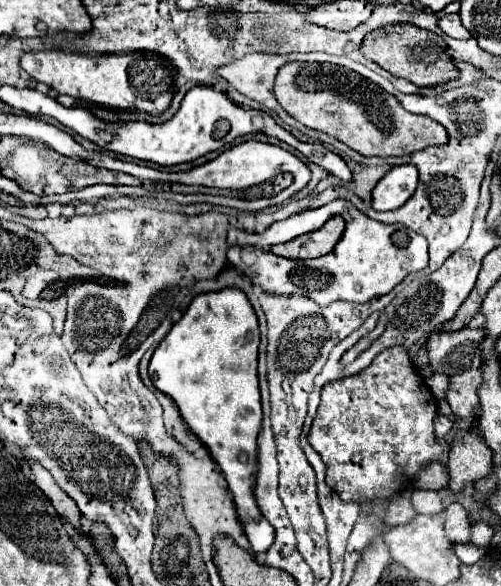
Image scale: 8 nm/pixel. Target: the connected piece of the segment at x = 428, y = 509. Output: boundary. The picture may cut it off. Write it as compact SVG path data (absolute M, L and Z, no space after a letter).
M414 489L412 505L414 505L416 513L440 513L442 511L442 501L436 491Z

